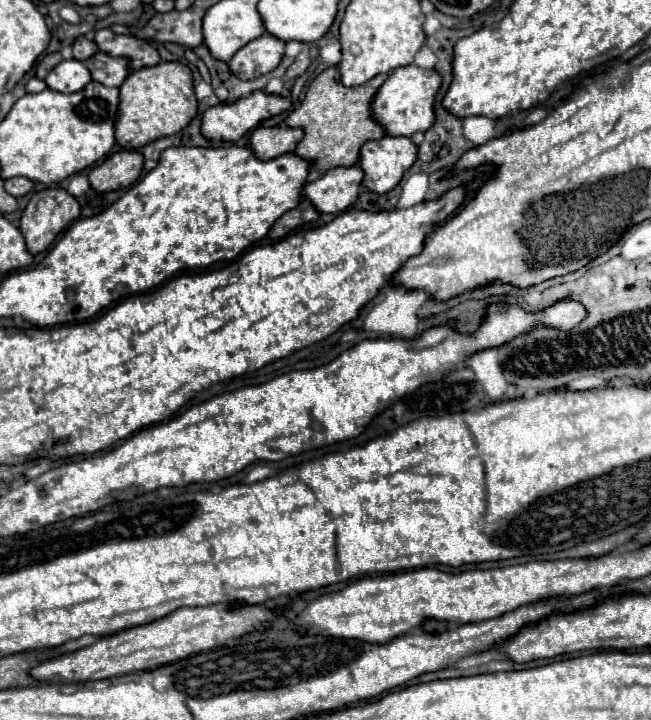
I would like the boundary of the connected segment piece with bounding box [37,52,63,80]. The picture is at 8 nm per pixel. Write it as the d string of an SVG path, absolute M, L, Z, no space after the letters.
M55 52L55 54L47 54L41 62L39 62L39 66L37 66L37 78L41 78L41 80L45 80L47 78L47 74L61 62L63 58L61 58L61 54L59 52Z

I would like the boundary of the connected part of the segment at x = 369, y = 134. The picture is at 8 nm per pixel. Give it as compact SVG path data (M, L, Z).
M329 66L311 82L301 106L285 120L287 126L305 130L305 138L299 142L295 154L315 162L309 172L309 180L319 178L337 166L359 164L361 146L367 140L379 140L385 136L385 128L371 116L371 102L387 78L389 74L379 74L361 86L347 88L341 84L341 72L335 66Z

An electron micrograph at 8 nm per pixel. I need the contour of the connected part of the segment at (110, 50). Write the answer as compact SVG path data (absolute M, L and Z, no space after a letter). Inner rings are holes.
M97 30L95 44L99 46L101 52L107 52L111 56L129 56L133 70L139 70L145 66L155 66L161 62L157 48L151 42L141 40L133 34L119 36L111 30Z

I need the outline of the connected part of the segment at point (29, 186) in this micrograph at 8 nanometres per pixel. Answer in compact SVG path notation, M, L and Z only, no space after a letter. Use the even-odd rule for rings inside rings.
M25 176L7 178L7 180L5 180L5 190L7 190L9 194L13 194L15 198L19 198L19 196L23 196L23 194L27 194L27 192L33 190L33 182L31 182L29 178L25 178Z

